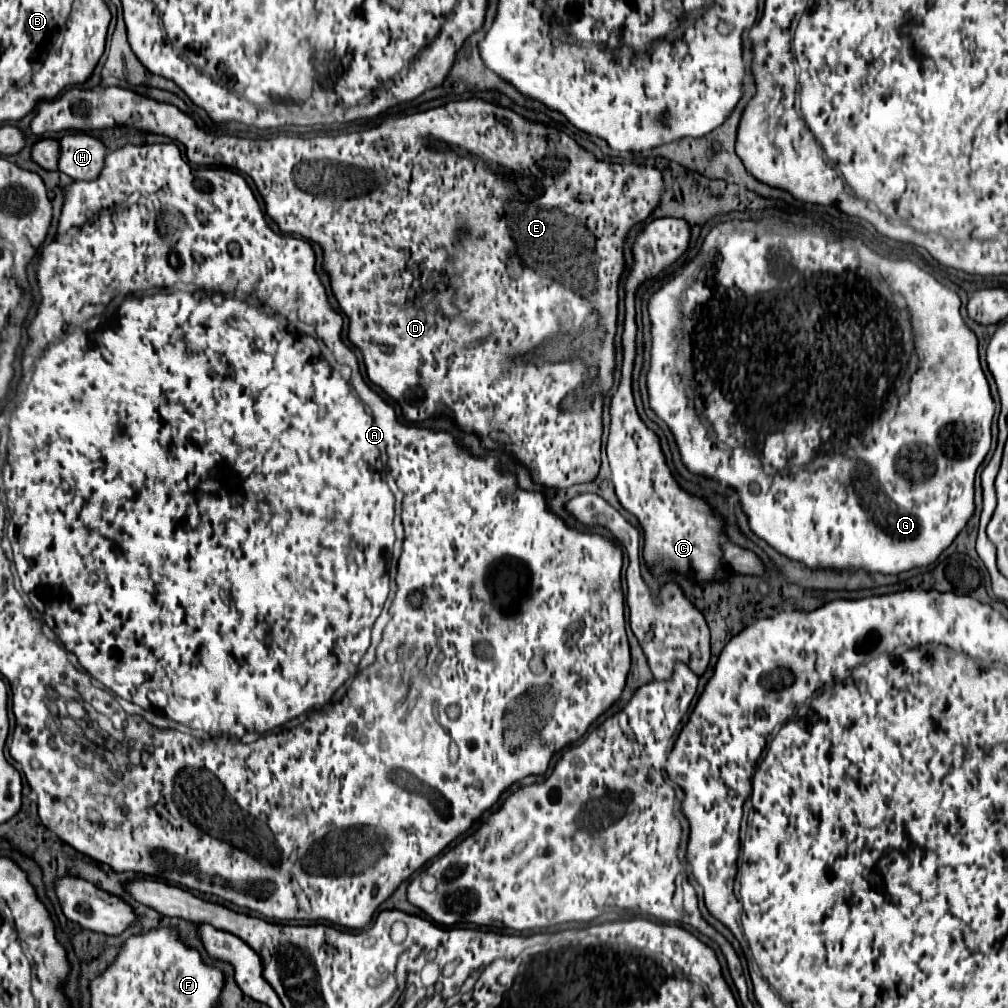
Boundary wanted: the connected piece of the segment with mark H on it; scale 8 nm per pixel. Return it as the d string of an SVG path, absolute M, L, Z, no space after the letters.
M67 134L61 140L59 170L73 180L95 180L107 156L103 142L89 134Z

